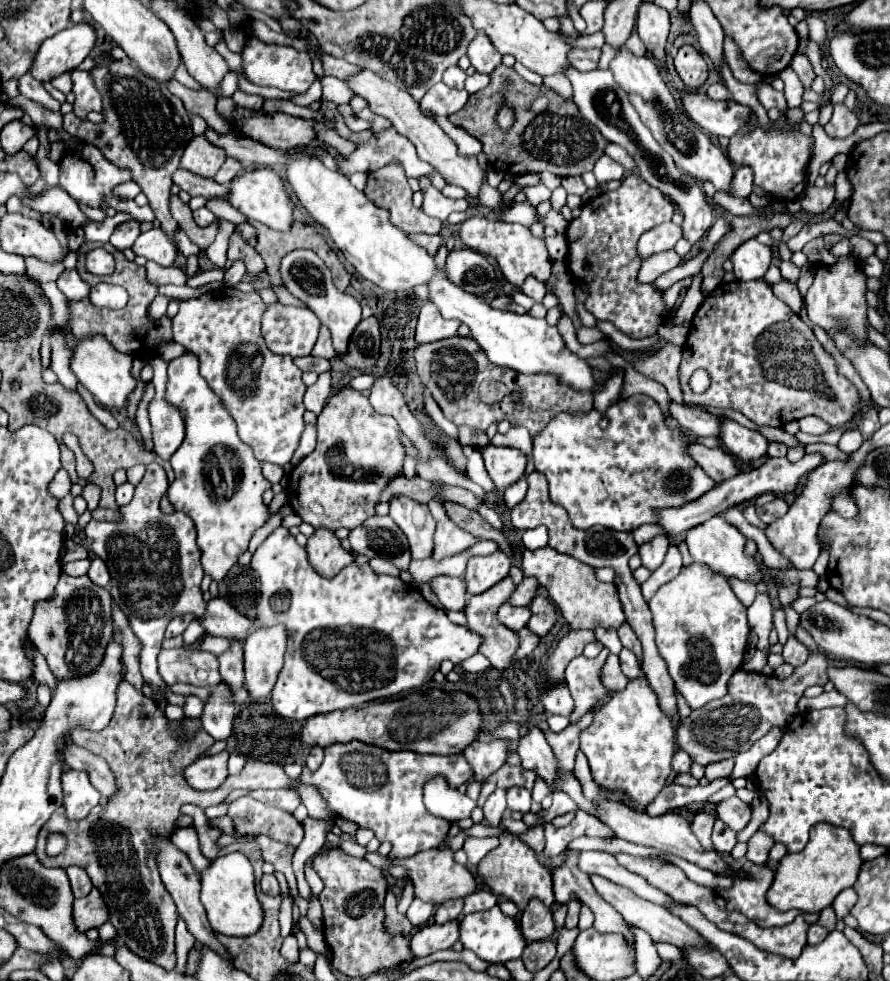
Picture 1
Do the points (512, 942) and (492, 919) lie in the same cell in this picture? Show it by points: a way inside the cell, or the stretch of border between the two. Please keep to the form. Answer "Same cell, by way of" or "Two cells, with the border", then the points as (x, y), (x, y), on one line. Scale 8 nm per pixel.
Same cell, by way of (504, 931)

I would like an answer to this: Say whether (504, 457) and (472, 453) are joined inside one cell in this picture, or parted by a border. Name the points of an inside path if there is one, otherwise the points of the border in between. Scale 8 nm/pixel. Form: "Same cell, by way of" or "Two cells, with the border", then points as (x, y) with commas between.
Two cells, with the border (480, 448), (485, 470), (487, 470), (489, 478), (491, 478), (493, 484), (495, 484), (497, 492)

